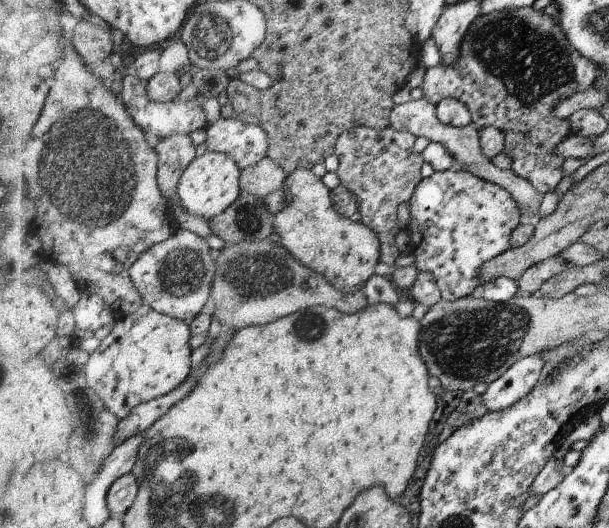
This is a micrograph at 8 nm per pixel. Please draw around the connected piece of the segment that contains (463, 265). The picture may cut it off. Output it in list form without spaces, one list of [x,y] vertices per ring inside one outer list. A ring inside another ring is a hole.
[[[435,171],[431,177],[422,178],[421,184],[410,199],[410,222],[406,231],[410,237],[417,271],[431,272],[443,300],[455,301],[473,293],[482,283],[481,269],[490,259],[505,253],[510,247],[510,238],[519,225],[520,209],[510,192],[499,184],[473,175],[469,171]]]

